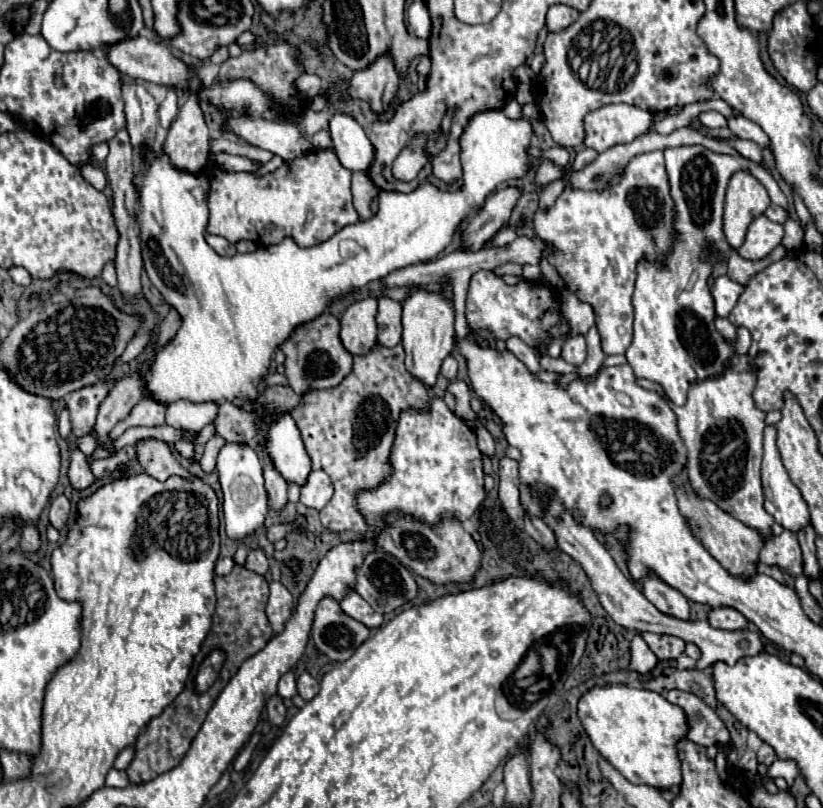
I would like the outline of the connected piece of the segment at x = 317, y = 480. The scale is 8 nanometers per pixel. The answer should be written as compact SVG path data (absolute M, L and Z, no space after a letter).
M311 471L311 475L307 477L307 483L301 485L299 501L307 507L323 509L331 499L331 495L333 495L333 485L329 475L325 471Z

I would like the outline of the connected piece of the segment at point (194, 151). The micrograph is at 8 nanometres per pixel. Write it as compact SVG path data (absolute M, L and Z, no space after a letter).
M191 93L179 109L163 143L163 151L171 157L173 165L183 171L199 173L205 167L209 155L209 131L197 93Z

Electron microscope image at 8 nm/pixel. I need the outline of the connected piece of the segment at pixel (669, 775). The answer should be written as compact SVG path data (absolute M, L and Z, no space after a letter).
M623 683L595 685L581 695L577 717L601 757L611 761L631 783L643 783L655 789L679 787L681 763L675 743L687 737L687 721L679 705L669 703L663 695L649 689Z

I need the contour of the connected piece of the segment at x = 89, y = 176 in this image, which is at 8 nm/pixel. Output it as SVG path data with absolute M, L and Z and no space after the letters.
M87 161L87 163L81 163L81 165L79 165L79 173L81 173L83 179L85 179L87 183L91 183L95 189L105 189L105 173L103 173L99 167L95 167L95 165L91 165L91 163Z

